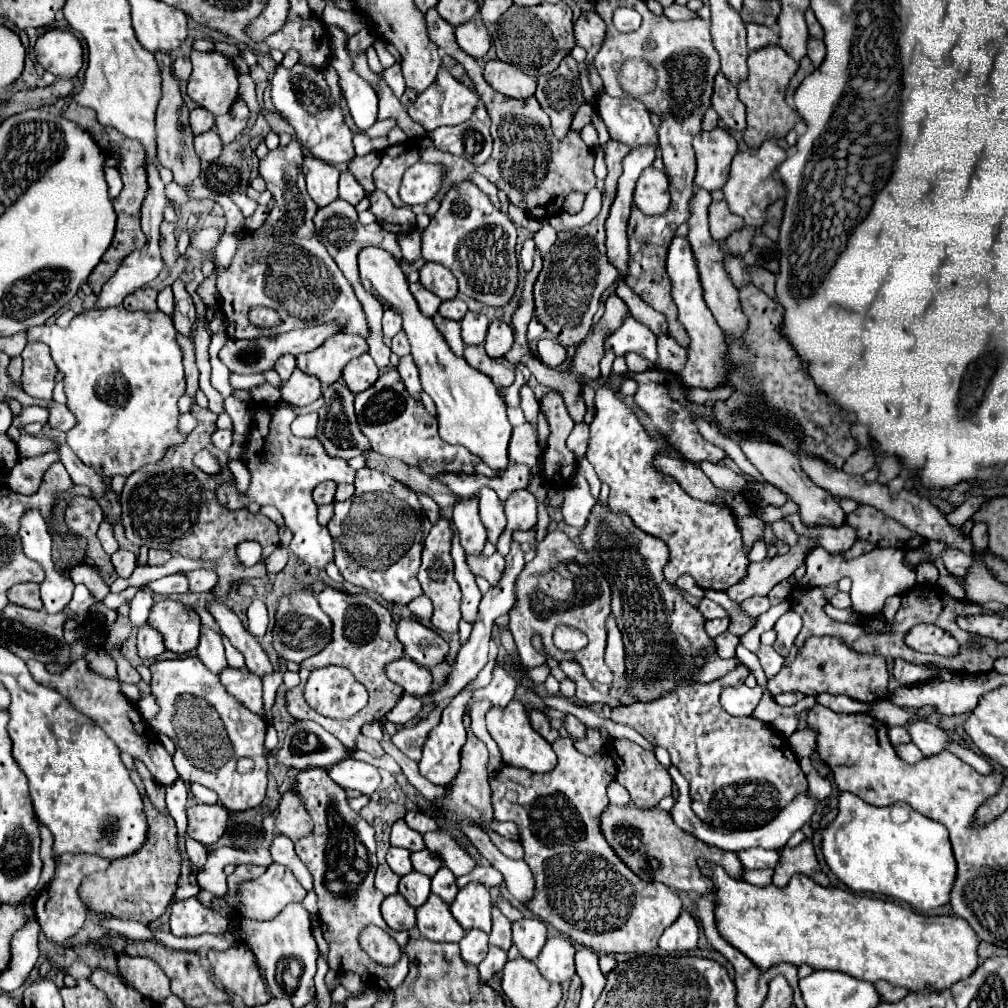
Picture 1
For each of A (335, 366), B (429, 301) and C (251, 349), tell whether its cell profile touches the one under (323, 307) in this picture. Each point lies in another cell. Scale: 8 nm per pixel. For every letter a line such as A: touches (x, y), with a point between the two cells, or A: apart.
A: touches (353, 334)
B: apart
C: touches (316, 325)

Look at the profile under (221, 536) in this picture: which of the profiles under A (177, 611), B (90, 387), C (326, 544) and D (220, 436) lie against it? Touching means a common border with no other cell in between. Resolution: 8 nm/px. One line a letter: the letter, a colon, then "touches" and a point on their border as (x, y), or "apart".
A: apart
B: touches (161, 459)
C: touches (221, 503)
D: touches (215, 445)

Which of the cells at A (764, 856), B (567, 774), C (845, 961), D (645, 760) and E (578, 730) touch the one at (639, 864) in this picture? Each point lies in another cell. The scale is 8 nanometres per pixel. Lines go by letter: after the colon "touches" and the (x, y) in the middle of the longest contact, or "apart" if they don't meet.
A: touches (739, 860)
B: touches (624, 862)
C: touches (719, 866)
D: touches (643, 807)
E: apart

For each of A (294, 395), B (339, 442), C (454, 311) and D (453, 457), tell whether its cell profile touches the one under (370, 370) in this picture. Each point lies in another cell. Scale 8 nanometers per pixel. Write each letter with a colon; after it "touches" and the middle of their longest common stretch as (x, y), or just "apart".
A: apart
B: touches (347, 387)
C: apart
D: touches (370, 386)

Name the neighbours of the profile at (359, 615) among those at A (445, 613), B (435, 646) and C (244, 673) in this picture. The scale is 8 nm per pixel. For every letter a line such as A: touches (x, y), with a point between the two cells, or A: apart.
A: apart
B: touches (396, 635)
C: apart

